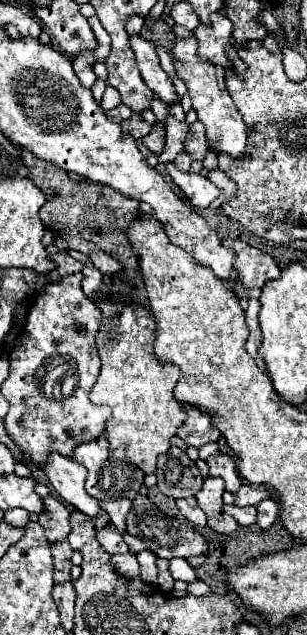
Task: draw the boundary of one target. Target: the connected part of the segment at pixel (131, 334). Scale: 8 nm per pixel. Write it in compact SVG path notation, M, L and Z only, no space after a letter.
M100 297L98 307L102 311L102 323L96 343L102 369L90 391L90 401L112 409L112 417L106 423L110 447L124 445L128 461L150 475L156 473L158 457L170 449L170 439L186 417L172 393L180 379L180 369L176 365L158 365L152 347L156 325L148 309L108 297Z

